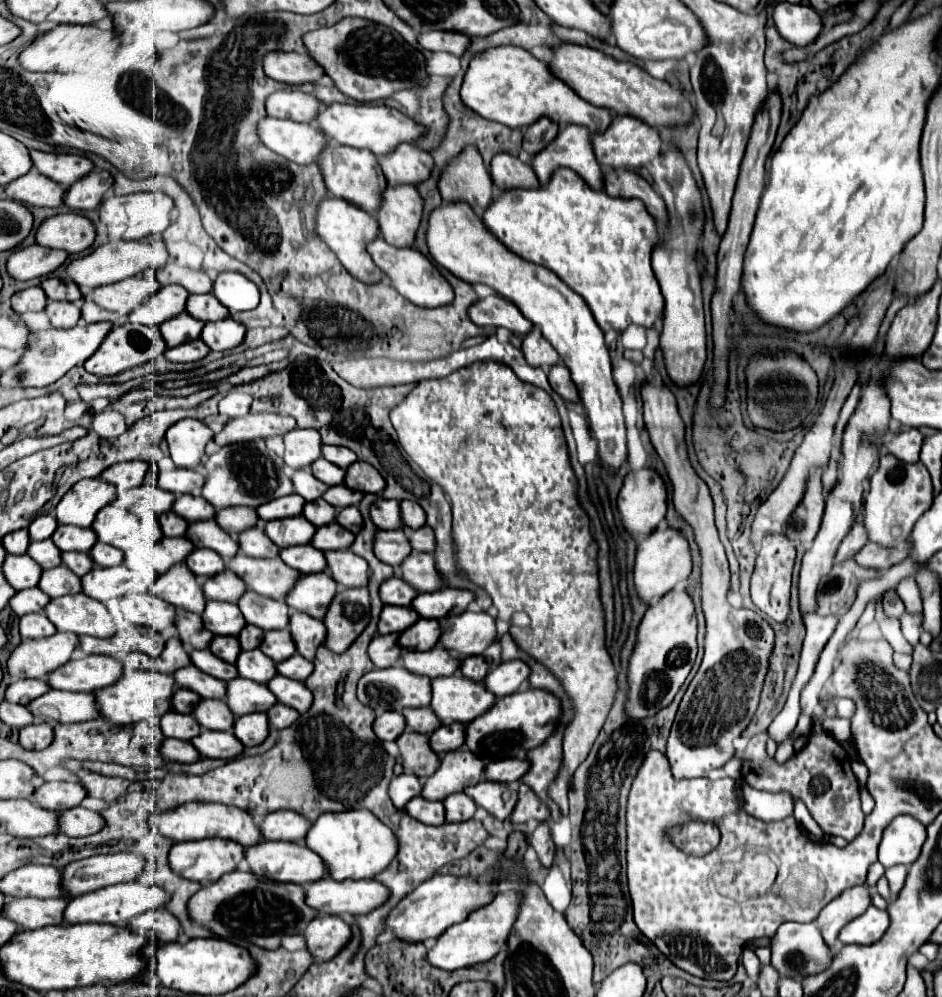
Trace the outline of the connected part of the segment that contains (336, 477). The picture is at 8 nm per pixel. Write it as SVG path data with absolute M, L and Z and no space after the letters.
M318 458L310 468L312 468L312 474L314 474L320 482L324 482L324 484L328 484L328 486L342 484L344 468L338 468L336 464L330 464L330 462L324 460L324 458Z

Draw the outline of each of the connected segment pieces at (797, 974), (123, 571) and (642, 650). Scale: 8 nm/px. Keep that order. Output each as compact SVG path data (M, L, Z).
M784 922L774 938L772 938L772 966L780 972L780 976L788 976L794 980L802 980L802 976L810 976L812 972L822 972L826 964L830 964L832 954L826 944L822 944L822 936L818 936L816 924L798 924L798 922Z
M94 566L80 580L82 580L82 592L100 602L106 602L108 598L118 598L130 592L132 588L134 592L146 592L148 584L152 582L134 576L134 572L130 572L126 566L112 566L112 568Z
M674 588L646 610L638 626L626 674L628 680L628 694L624 702L626 718L642 720L666 708L674 700L674 696L678 694L680 686L684 684L686 676L692 670L696 660L696 648L698 644L696 644L694 604L686 594L686 590Z

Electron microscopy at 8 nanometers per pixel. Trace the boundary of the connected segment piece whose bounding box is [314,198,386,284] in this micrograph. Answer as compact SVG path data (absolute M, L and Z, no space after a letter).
M324 198L316 204L316 234L318 238L338 256L338 260L342 262L342 266L360 282L366 284L376 284L376 282L386 282L386 276L376 268L376 264L372 262L372 258L366 252L366 244L370 240L376 238L378 232L378 222L368 214L362 212L358 206L340 200L340 198Z

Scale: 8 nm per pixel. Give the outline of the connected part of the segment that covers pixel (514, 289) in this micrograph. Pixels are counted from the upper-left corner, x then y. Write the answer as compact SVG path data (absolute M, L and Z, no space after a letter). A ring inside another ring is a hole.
M462 200L442 202L442 206L430 212L426 246L438 266L444 266L468 284L480 282L494 288L500 296L514 302L520 312L542 330L542 336L560 354L564 366L570 368L572 382L578 388L580 402L588 416L590 436L598 442L598 458L602 468L610 476L618 474L620 466L626 462L626 426L622 416L622 398L612 380L612 364L608 348L604 344L604 332L594 322L594 316L584 304L582 296L562 284L558 276L554 276L554 272L550 272L548 268L514 256L514 252L510 252L502 242L494 240L494 236L486 232L480 216L476 216L474 210Z

